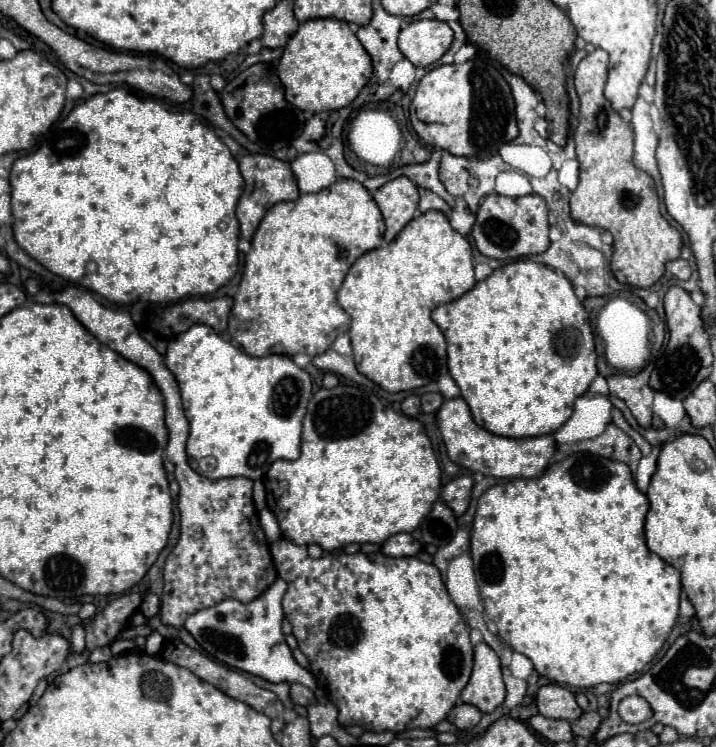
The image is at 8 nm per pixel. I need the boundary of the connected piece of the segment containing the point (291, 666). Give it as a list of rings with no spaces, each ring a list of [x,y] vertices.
[[[278,579],[268,591],[264,591],[264,595],[256,597],[252,603],[226,599],[214,607],[196,611],[186,619],[184,629],[198,641],[198,645],[208,655],[216,657],[228,667],[252,673],[270,683],[302,683],[308,689],[316,691],[318,689],[316,679],[312,677],[310,671],[306,671],[304,667],[296,663],[282,635],[284,613],[282,613],[280,601],[282,601],[286,587],[288,583]]]

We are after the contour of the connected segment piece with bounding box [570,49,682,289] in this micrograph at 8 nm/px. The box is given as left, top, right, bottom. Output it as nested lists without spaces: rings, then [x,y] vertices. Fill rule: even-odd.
[[[594,49],[580,61],[574,75],[580,97],[580,123],[574,131],[580,183],[570,197],[570,209],[572,219],[584,225],[602,227],[614,235],[612,271],[616,279],[620,283],[648,289],[662,277],[664,263],[680,257],[682,239],[678,229],[674,229],[660,213],[660,201],[652,187],[652,177],[636,169],[632,163],[634,133],[604,97],[606,73],[608,53],[604,49]]]

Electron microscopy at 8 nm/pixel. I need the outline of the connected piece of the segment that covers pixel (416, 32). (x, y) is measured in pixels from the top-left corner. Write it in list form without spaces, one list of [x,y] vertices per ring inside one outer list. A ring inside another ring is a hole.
[[[422,19],[400,31],[398,47],[414,67],[428,67],[450,49],[452,39],[454,31],[448,23],[438,19]]]

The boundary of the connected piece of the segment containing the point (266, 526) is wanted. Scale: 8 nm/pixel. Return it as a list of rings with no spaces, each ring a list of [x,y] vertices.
[[[260,513],[258,517],[260,517],[260,525],[262,525],[262,529],[264,529],[266,539],[268,539],[270,543],[278,541],[278,539],[280,539],[280,527],[278,527],[276,517],[274,517],[272,513]]]

